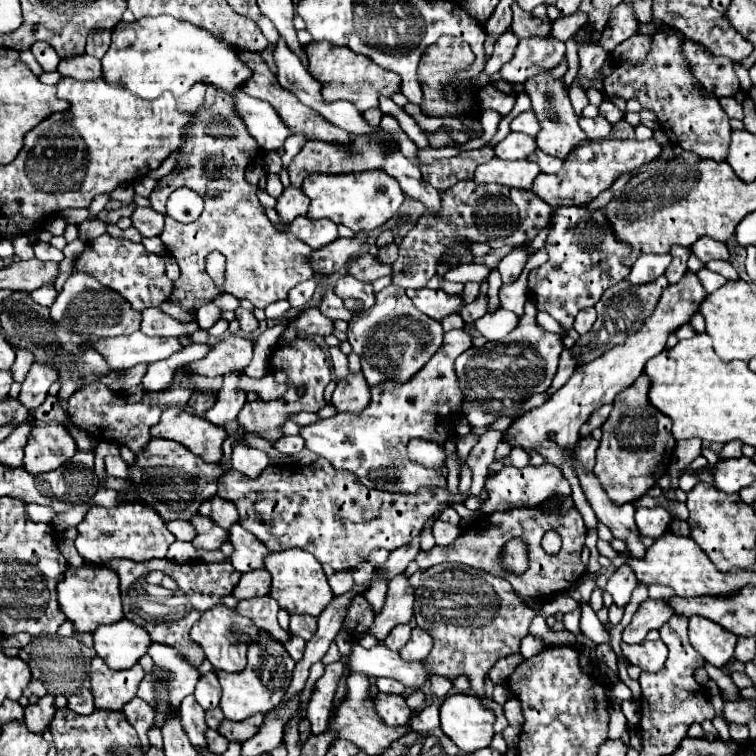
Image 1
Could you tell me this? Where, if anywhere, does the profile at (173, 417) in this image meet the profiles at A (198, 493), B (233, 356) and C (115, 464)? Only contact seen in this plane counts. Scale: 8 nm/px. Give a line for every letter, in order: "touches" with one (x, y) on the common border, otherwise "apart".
A: touches (187, 448)
B: apart
C: apart

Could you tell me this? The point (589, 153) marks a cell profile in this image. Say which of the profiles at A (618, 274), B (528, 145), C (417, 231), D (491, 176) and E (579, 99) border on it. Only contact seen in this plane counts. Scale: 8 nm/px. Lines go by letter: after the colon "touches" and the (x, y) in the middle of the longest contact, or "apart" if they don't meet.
A: touches (570, 204)
B: apart
C: touches (542, 198)
D: touches (533, 180)
E: apart

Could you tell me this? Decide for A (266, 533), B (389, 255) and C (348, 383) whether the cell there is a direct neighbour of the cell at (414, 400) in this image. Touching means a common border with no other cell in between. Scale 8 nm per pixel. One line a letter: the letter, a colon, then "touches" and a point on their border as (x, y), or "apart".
A: touches (377, 488)
B: apart
C: touches (358, 412)

